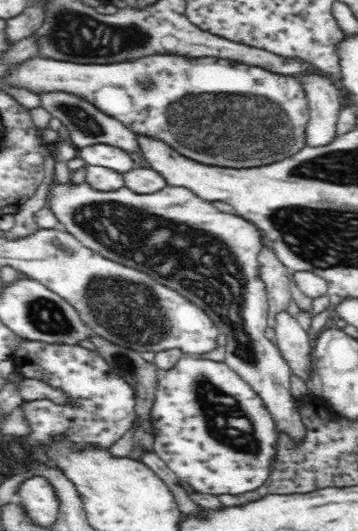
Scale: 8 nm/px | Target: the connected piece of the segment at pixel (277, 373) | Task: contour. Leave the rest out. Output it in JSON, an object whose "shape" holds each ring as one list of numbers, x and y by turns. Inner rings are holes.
{"shape":[[52,182,48,194,51,195,51,199,47,204,55,217,86,248,96,250,104,258,122,262,124,266,130,266,134,270,146,272,156,282,162,282,164,286,180,292,182,296,198,304,198,307,204,310,227,336,224,362,250,385,256,396,262,399,279,436,290,437,290,441,294,441,296,445,303,441,307,428,302,423,300,406,305,398,295,398,290,393,290,367,274,341,268,340,264,335,269,305,265,283,261,276,260,254,264,248,263,232,252,221,216,210,210,201,180,186,166,186,152,194,138,194,126,187,103,191,90,189,86,183]]}

